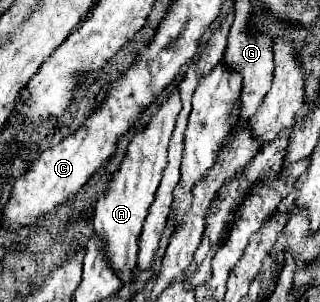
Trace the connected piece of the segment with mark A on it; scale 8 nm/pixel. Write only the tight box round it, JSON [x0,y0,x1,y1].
[93,87,181,283]

